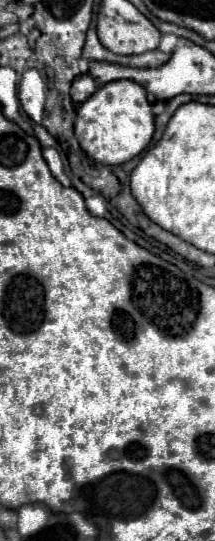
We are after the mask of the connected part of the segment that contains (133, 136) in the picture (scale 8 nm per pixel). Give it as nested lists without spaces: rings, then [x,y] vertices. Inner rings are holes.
[[[111,81],[99,87],[77,109],[75,137],[81,149],[97,163],[121,165],[137,157],[149,145],[153,131],[155,131],[155,121],[145,89],[135,81]]]

